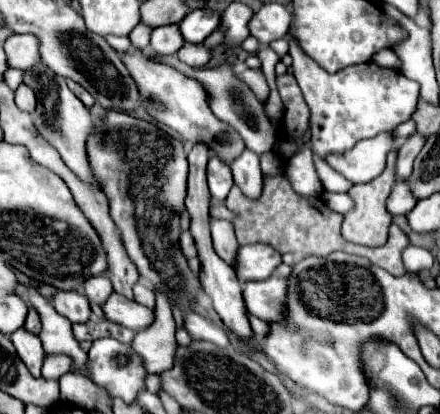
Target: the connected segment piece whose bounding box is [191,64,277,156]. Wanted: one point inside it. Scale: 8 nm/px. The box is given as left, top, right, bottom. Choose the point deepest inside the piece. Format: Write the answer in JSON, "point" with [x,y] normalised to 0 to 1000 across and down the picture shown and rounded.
{"point":[525,244]}

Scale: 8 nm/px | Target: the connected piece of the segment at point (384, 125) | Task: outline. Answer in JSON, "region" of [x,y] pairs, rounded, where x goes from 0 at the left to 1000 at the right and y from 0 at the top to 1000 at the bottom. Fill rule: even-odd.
{"region":[[[652,82],[652,92],[657,130],[666,140],[661,169],[707,266],[707,357],[730,382],[739,382],[748,367],[775,372],[811,338],[852,331],[861,319],[889,319],[907,300],[925,295],[943,271],[952,203],[925,193],[902,169],[834,150],[748,179],[680,116],[680,101],[661,82]]]}

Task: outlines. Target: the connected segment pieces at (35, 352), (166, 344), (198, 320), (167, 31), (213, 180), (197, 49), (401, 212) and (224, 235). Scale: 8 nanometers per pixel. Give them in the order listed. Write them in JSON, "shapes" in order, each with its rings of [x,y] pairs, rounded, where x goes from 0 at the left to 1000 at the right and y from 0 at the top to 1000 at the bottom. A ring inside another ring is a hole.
{"shapes":[[[[43,792],[39,802],[25,807],[25,826],[43,855],[43,865],[52,870],[52,879],[66,889],[66,899],[75,908],[93,908],[93,884],[102,870],[102,845],[93,836],[89,812],[61,802],[57,792]]],[[[357,720],[352,778],[311,802],[302,816],[302,845],[325,865],[339,903],[370,903],[398,879],[398,778],[389,763],[389,734],[380,720]]],[[[425,758],[416,792],[430,802],[434,821],[470,821],[498,841],[520,836],[520,797],[484,783],[484,773],[461,768],[452,758]]],[[[398,58],[366,63],[343,77],[343,116],[352,130],[398,130],[416,111],[416,92]]],[[[475,382],[470,396],[470,444],[475,444],[475,464],[484,483],[507,488],[530,449],[530,430],[525,430],[525,411],[516,396],[507,396],[498,382]]],[[[420,106],[420,111],[402,126],[402,140],[407,140],[411,150],[430,155],[430,159],[452,164],[452,159],[470,155],[470,145],[475,145],[475,130],[480,130],[480,126],[480,116],[461,116],[457,106],[452,106],[452,111],[443,111],[443,106]]],[[[907,440],[893,449],[889,473],[880,478],[880,507],[889,522],[920,522],[925,512],[934,512],[934,502],[943,498],[943,478],[930,464],[925,440]]],[[[480,531],[480,575],[493,618],[525,643],[525,628],[534,628],[534,599],[543,599],[530,546],[520,531]]]]}

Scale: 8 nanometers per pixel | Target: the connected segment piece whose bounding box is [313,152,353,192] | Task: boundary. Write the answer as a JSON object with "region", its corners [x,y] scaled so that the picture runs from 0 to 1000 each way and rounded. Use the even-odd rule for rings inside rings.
{"region":[[[711,367],[711,396],[716,396],[725,440],[730,440],[730,449],[734,449],[739,464],[789,464],[802,449],[798,440],[780,435],[775,420],[766,420],[761,411],[752,411],[739,386],[730,386],[725,377],[716,377],[716,367]]]}

